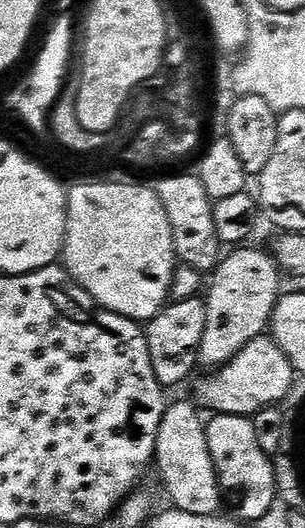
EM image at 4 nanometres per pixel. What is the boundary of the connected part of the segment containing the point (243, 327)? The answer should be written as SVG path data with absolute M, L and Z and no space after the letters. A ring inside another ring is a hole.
M250 247L231 248L219 260L218 268L209 278L208 288L204 293L204 339L200 339L198 348L198 360L201 368L204 367L203 370L213 371L219 365L227 365L241 349L252 343L252 339L263 336L267 332L270 316L278 302L278 264L267 250L265 253L262 249L246 248Z

